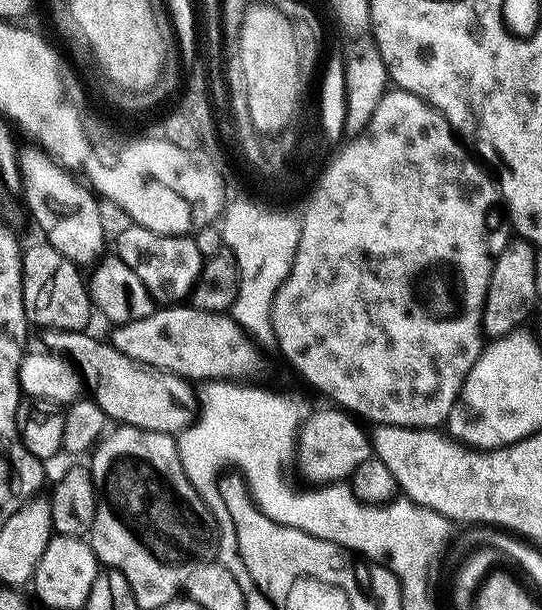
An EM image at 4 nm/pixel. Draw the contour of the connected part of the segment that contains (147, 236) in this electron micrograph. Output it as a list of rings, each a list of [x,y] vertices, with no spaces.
[[[134,223],[128,226],[115,237],[114,252],[117,256],[127,264],[129,271],[133,271],[133,275],[137,275],[137,279],[141,279],[141,283],[145,283],[145,291],[152,301],[163,307],[186,302],[205,260],[201,251],[197,251],[194,236],[154,233]]]

